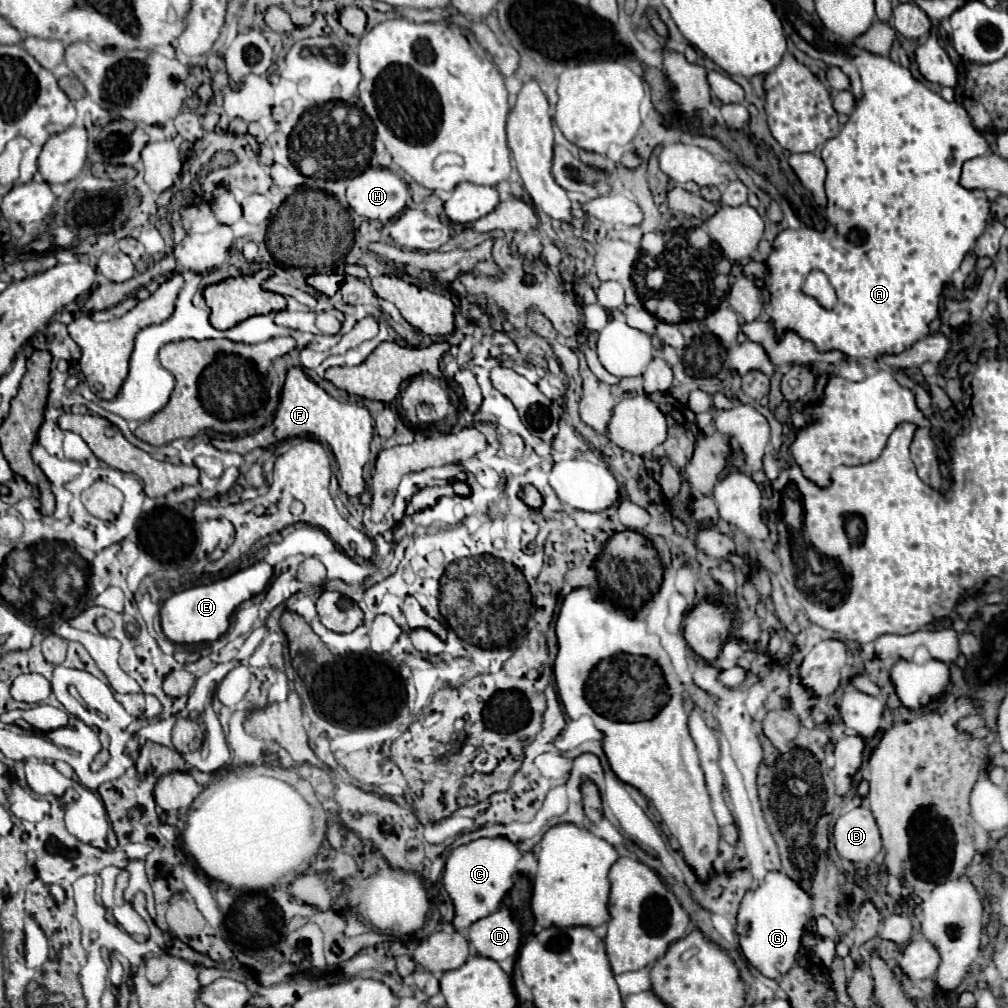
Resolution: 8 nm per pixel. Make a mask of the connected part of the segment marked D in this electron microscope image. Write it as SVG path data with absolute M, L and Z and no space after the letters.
M508 906L498 912L476 920L468 930L468 942L478 950L478 954L488 956L496 962L517 955L521 946L520 922L512 916Z

